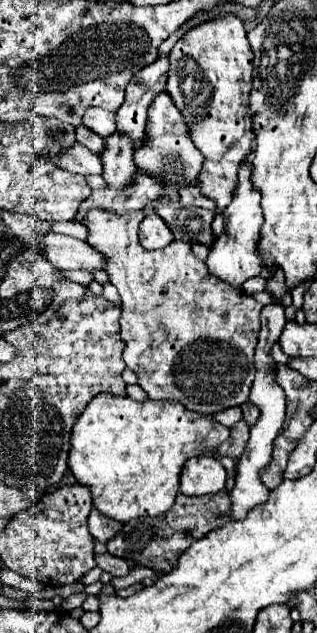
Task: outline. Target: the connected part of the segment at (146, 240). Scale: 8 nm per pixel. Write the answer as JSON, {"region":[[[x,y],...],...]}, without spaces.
{"region":[[[147,214],[143,218],[141,230],[139,230],[139,242],[145,250],[165,248],[171,240],[173,240],[173,234],[163,222],[163,218],[159,218],[157,214]]]}

